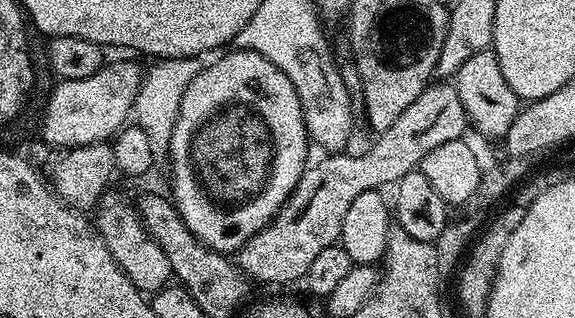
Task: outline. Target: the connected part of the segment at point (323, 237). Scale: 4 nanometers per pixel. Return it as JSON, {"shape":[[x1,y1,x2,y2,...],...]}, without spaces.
{"shape":[[430,83,423,94,419,94,403,114,399,114,398,120,372,141,367,154,358,157,329,154,310,163,272,222,256,232,235,253,237,267,250,281,258,280,261,284,304,281,307,270,311,270,311,261,321,251,327,250,327,246,340,241,343,217,359,194,384,189,384,184,396,185,403,174,420,169,423,158,427,158,435,146,462,139,466,135,465,128,467,121,456,83]]}

